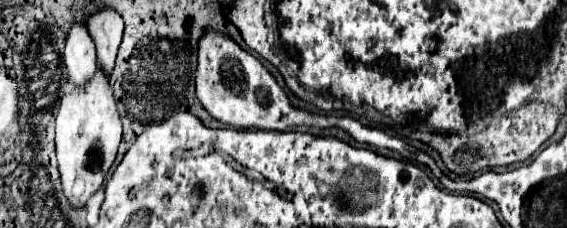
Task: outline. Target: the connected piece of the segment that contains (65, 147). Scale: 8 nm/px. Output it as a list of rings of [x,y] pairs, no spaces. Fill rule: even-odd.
[[[100,71],[94,73],[92,83],[84,91],[66,93],[60,99],[56,115],[56,153],[58,171],[64,195],[74,209],[86,207],[88,199],[102,187],[110,171],[122,139],[122,123],[118,117],[116,101],[108,77]]]

